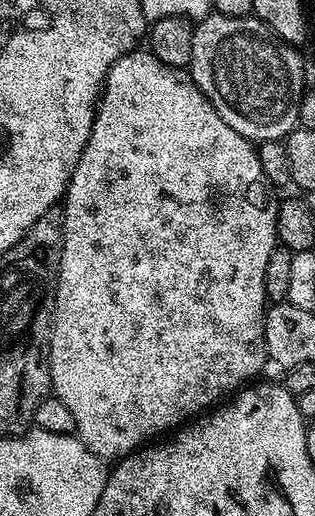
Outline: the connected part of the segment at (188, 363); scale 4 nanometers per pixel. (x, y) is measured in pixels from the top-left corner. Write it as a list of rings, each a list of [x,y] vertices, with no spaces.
[[[150,50],[139,51],[126,52],[109,70],[95,109],[89,142],[61,201],[63,249],[59,280],[55,284],[51,345],[47,347],[51,392],[69,406],[69,414],[73,414],[75,423],[74,435],[93,454],[107,462],[129,456],[148,442],[162,437],[166,428],[178,429],[192,418],[206,413],[236,390],[250,385],[258,377],[255,375],[269,364],[263,333],[263,318],[269,304],[265,290],[265,266],[269,263],[269,254],[273,254],[277,247],[275,231],[279,200],[261,170],[256,145],[237,134],[237,130],[233,130],[233,126],[217,114],[207,95],[191,79],[190,71],[165,66],[165,62],[157,59]]]

